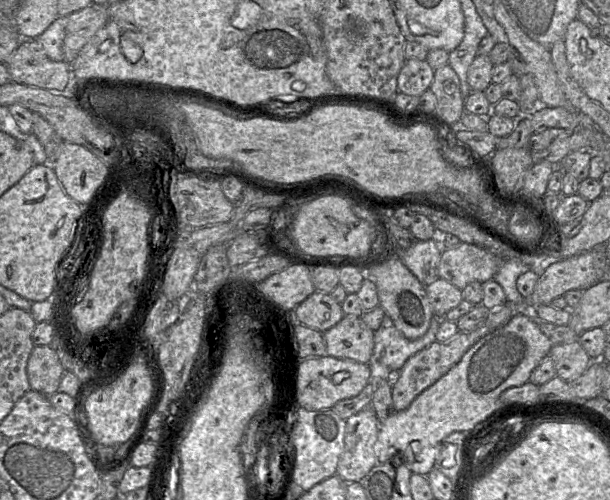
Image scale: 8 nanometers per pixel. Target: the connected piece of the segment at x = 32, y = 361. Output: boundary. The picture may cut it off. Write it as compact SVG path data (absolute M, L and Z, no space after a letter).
M34 346L27 363L30 389L52 396L58 392L64 373L57 353L50 346Z

